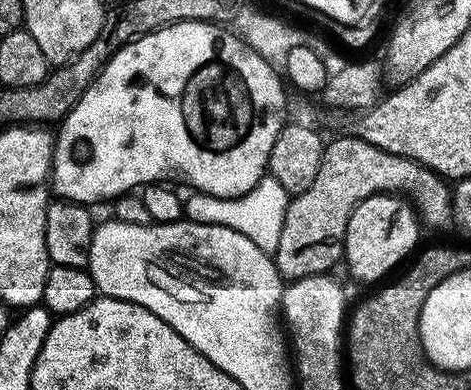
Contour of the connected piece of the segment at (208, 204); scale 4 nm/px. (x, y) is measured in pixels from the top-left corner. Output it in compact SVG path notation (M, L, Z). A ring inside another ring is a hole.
M266 177L258 187L251 189L251 193L238 199L220 199L200 193L190 196L187 199L187 215L192 222L235 229L235 233L243 233L243 237L255 241L255 245L259 245L259 249L268 255L276 256L279 241L283 237L283 221L287 221L287 209L291 202L291 196L287 189L283 189L283 185L279 185L279 181Z

